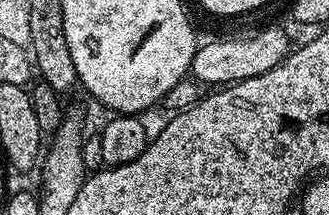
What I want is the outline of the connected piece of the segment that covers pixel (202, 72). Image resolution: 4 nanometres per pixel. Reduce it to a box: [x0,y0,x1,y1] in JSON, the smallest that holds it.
[190,28,293,86]

